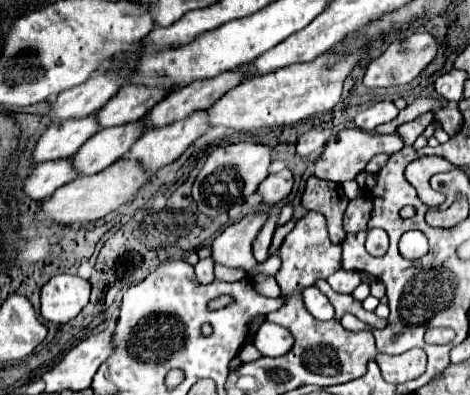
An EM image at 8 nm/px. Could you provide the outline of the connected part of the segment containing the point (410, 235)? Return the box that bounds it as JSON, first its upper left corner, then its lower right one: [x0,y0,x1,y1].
[400,231,428,259]

